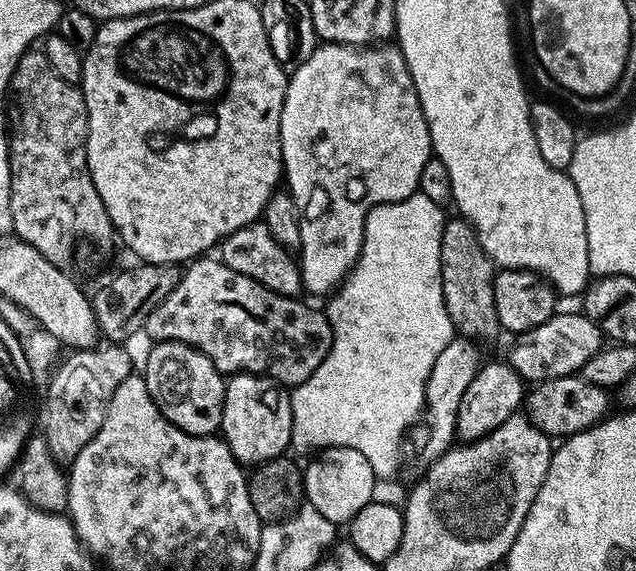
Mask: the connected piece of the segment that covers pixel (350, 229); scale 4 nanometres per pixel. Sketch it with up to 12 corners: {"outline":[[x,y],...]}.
{"outline":[[320,44],[290,74],[285,185],[309,294],[431,136],[403,52]]}

